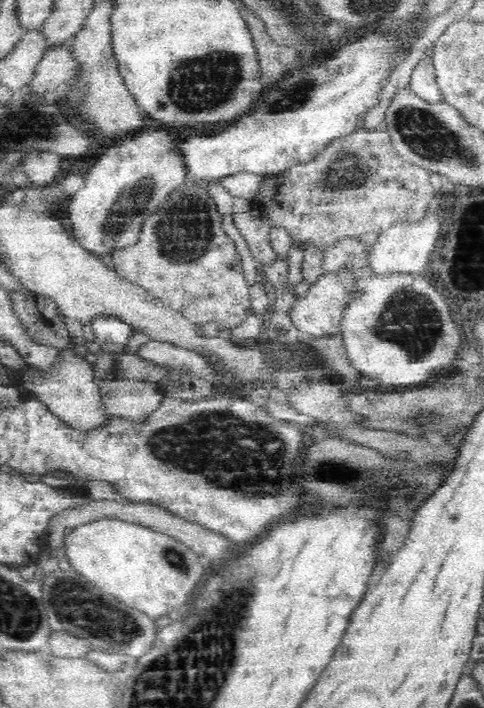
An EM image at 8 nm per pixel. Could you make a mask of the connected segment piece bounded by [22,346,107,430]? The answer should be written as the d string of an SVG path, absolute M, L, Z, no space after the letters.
M70 346L60 349L56 362L46 372L28 366L22 376L22 381L25 391L34 393L36 398L58 418L65 420L74 428L90 430L90 428L98 428L98 424L106 420L107 412L101 400L99 386L95 384L94 369L85 358L75 354Z

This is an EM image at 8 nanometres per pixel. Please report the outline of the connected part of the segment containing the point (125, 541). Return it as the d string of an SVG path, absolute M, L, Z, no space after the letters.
M104 518L78 524L65 537L64 548L66 558L74 572L124 604L145 612L153 620L160 619L172 610L180 610L206 576L205 567L198 562L199 556L189 546L174 539L173 536L122 519Z

